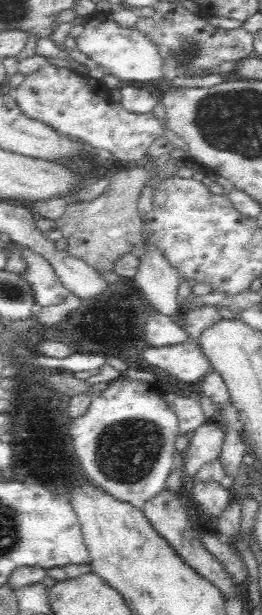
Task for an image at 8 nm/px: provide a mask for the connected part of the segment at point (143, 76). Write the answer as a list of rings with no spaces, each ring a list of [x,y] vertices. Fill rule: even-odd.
[[[110,17],[104,21],[84,22],[83,32],[76,38],[76,49],[102,67],[107,73],[125,81],[155,81],[164,77],[163,52],[136,27],[119,27]]]

